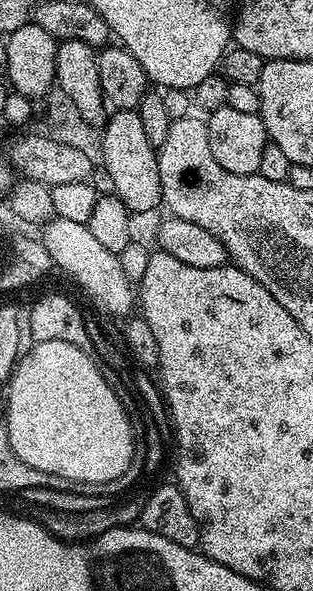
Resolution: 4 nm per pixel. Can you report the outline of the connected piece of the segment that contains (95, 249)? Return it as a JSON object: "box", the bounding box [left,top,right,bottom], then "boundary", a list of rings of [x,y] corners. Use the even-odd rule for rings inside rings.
{"box":[47,221,133,318],"boundary":[[[72,221],[53,224],[48,230],[47,242],[56,260],[60,260],[60,264],[80,280],[78,286],[86,287],[96,293],[95,307],[100,312],[109,312],[112,316],[124,318],[133,311],[133,281],[128,280],[126,274],[122,274],[119,255],[106,250],[106,246],[101,246],[94,239],[94,234],[90,234],[87,224]]]}

